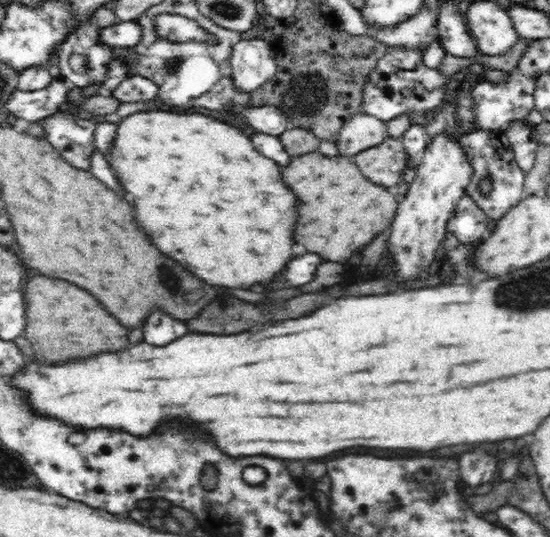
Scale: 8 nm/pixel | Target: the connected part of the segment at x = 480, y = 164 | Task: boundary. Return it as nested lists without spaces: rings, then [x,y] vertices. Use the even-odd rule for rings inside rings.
[[[495,130],[464,133],[458,139],[458,145],[460,145],[466,162],[472,168],[472,177],[464,188],[464,193],[475,199],[476,205],[479,206],[486,217],[490,220],[497,220],[510,207],[514,207],[519,201],[522,201],[526,173],[518,168],[506,133]],[[484,176],[490,176],[490,180],[492,180],[492,191],[488,195],[481,195],[477,190],[478,182]]]

